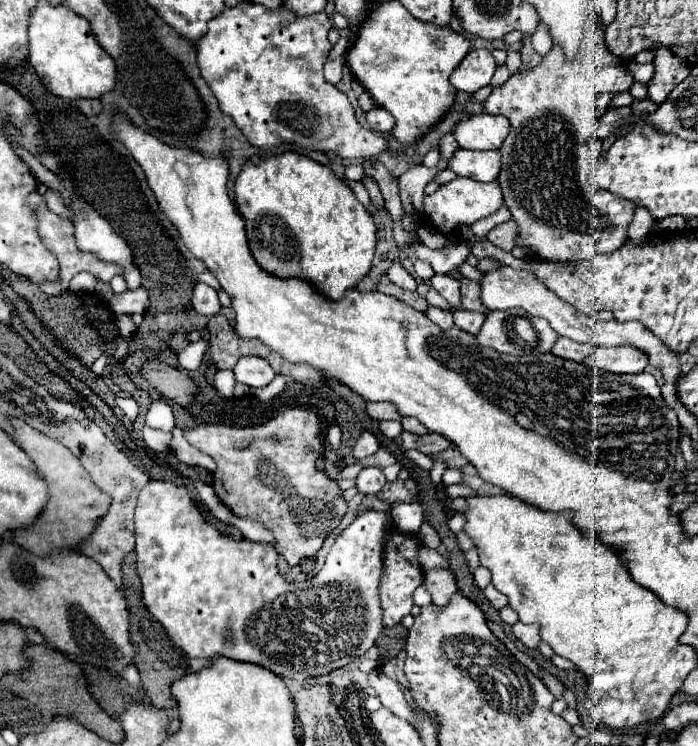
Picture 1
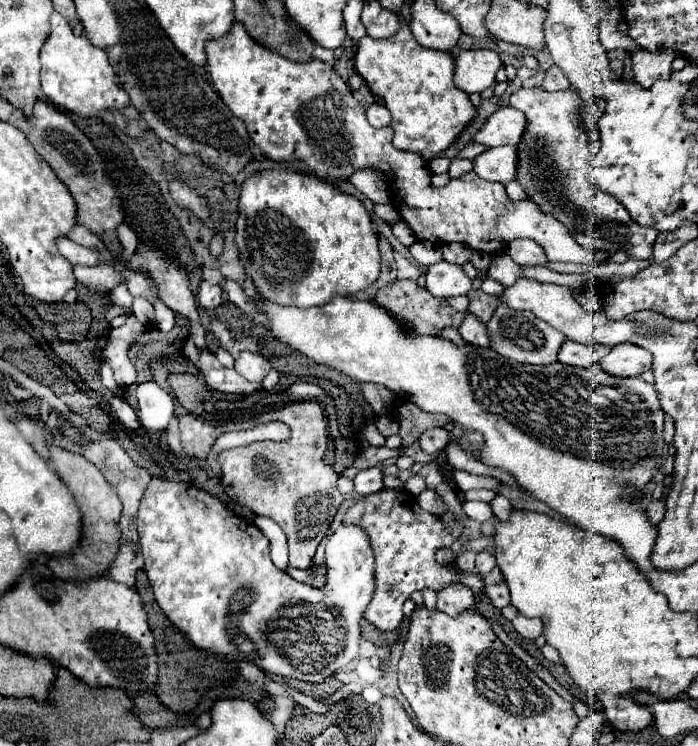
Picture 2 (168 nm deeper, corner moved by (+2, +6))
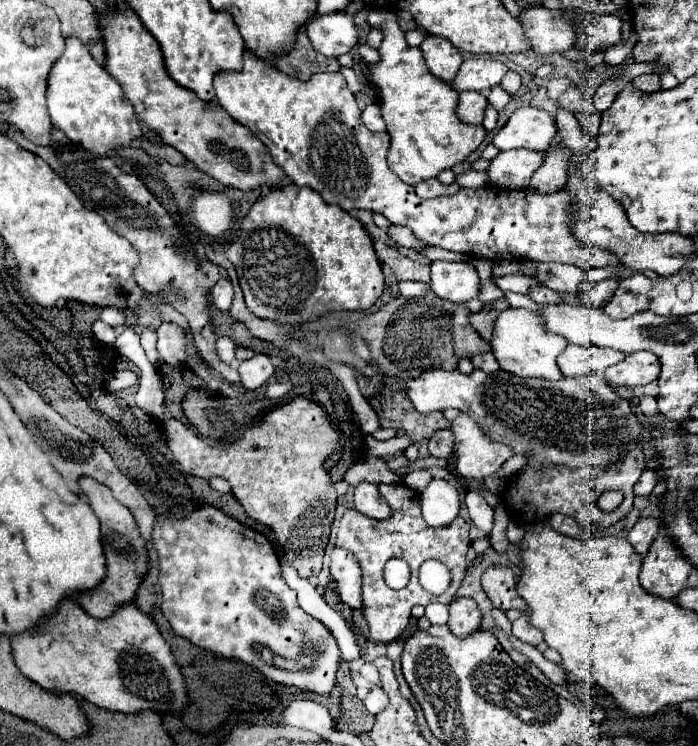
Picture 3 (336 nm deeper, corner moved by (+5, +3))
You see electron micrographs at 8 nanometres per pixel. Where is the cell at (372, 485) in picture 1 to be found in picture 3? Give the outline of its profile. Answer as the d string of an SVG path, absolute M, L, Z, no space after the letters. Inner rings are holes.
M360 483L356 487L354 505L356 505L356 511L360 511L362 515L368 515L370 519L382 521L392 515L392 509L382 499L382 495L378 493L378 487L374 483Z

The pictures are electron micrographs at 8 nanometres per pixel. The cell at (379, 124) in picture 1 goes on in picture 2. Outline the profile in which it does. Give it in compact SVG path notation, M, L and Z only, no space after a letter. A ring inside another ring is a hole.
M371 104L367 108L367 120L375 126L375 128L383 128L383 126L389 126L391 122L391 112L383 106L383 104Z

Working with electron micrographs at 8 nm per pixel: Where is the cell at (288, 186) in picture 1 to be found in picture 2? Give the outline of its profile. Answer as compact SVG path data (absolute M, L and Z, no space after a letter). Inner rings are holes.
M261 170L251 174L243 184L241 184L241 194L239 194L239 216L237 216L237 252L239 252L239 260L245 268L245 274L255 282L255 286L259 286L261 294L269 300L275 300L283 306L297 306L297 308L313 308L313 306L323 306L327 302L331 302L337 294L343 296L351 296L359 290L369 288L377 276L379 276L379 268L381 268L381 258L379 258L379 250L377 250L377 232L373 232L371 226L371 216L365 210L365 206L351 194L345 194L341 190L337 190L335 186L331 186L329 182L315 178L313 174L307 172L299 172L299 170Z

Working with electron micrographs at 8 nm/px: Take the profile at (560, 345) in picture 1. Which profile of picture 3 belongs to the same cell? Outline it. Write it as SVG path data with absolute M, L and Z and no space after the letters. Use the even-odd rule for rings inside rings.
M570 343L558 355L558 367L564 371L566 377L576 377L588 373L604 373L608 367L620 363L622 359L626 359L626 355L614 349Z

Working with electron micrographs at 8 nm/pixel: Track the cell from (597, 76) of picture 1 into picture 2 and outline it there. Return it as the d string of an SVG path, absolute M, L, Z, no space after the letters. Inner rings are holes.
M519 88L509 96L509 106L521 110L527 120L523 138L517 144L515 176L515 182L519 182L527 192L527 200L535 202L541 212L551 214L555 220L565 224L575 242L583 248L603 250L607 254L627 250L633 258L647 260L659 234L657 228L637 224L615 196L599 190L595 182L589 182L583 176L575 178L573 152L569 154L567 146L589 146L581 114L585 102L579 92L573 88L557 92L547 92L543 88Z

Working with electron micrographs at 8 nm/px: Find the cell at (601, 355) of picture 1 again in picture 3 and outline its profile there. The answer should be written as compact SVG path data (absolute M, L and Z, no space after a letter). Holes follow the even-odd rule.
M648 351L632 353L622 363L608 367L606 381L610 387L636 387L656 381L660 375L660 361Z

